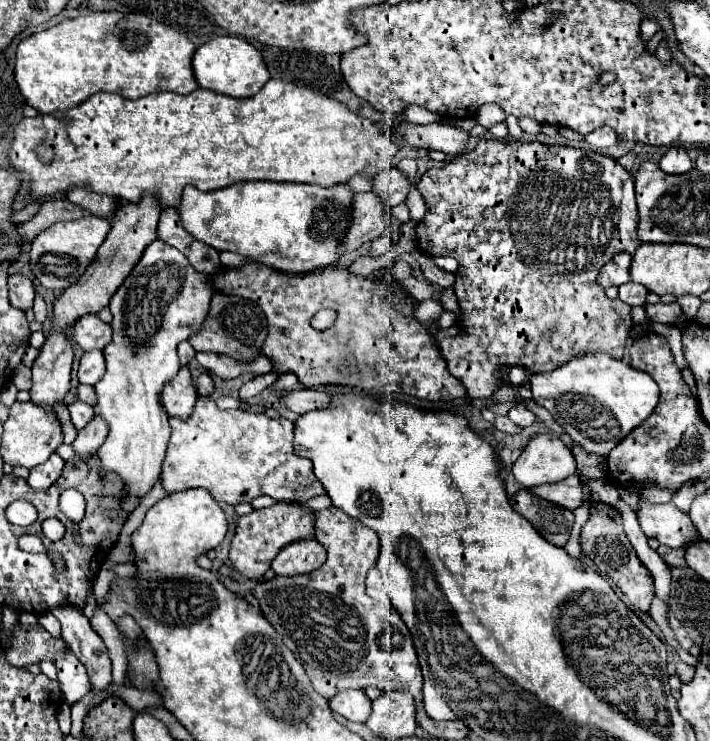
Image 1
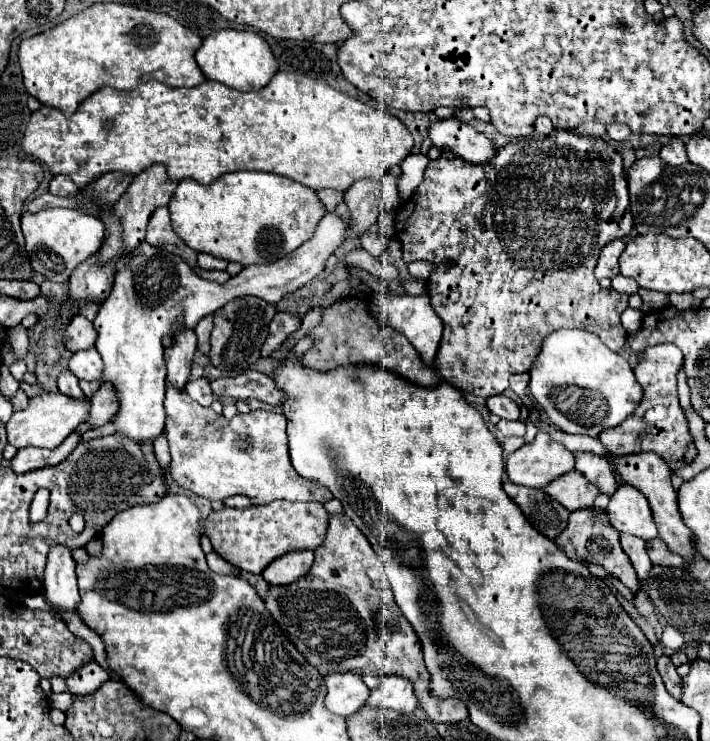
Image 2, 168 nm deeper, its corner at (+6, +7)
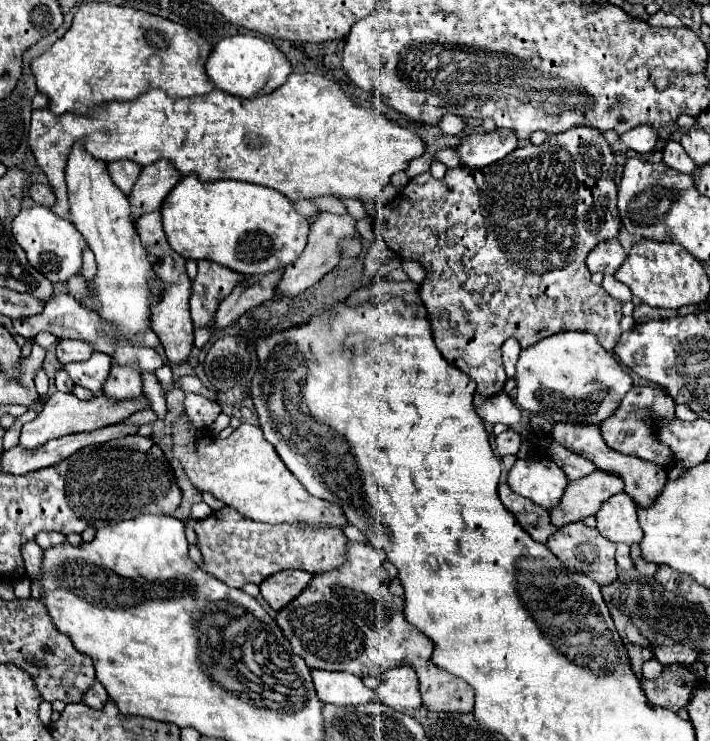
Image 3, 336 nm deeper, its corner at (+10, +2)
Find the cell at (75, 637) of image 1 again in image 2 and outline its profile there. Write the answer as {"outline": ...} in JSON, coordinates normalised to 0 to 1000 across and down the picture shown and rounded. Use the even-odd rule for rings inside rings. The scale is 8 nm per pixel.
{"outline":[[[73,737],[62,775],[62,804],[70,815],[104,823],[113,812],[104,764],[107,758],[96,737]]]}

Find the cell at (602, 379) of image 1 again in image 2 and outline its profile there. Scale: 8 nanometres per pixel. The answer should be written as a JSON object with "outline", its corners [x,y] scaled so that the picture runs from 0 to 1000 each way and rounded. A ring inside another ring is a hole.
{"outline":[[[803,443],[803,445],[783,445],[772,451],[761,467],[761,478],[746,497],[746,532],[758,543],[758,548],[772,559],[772,564],[800,586],[820,586],[842,591],[851,578],[870,575],[879,564],[885,564],[901,537],[904,521],[896,516],[887,491],[868,475],[862,475],[839,451]]]}

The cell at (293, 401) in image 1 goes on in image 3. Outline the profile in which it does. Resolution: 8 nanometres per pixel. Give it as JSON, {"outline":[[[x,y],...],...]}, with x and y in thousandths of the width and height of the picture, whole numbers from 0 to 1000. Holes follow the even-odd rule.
{"outline":[[[273,506],[273,509],[256,509],[251,514],[251,522],[259,525],[259,528],[270,528],[270,530],[282,530],[299,541],[304,541],[304,530],[296,525],[296,522],[287,522],[287,517]]]}

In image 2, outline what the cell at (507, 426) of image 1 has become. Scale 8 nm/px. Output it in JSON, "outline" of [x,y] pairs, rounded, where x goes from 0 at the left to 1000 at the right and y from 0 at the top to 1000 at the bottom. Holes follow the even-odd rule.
{"outline":[[[704,567],[699,572],[699,578],[710,586],[710,588],[738,588],[741,586],[741,575],[735,570],[715,570],[715,567]]]}

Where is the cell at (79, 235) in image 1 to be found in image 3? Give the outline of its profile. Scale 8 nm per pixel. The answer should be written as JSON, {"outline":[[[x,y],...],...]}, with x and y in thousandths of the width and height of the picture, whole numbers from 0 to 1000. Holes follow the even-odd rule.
{"outline":[[[48,277],[48,279],[31,282],[17,298],[17,314],[23,328],[34,336],[39,355],[51,366],[56,366],[68,379],[87,382],[90,377],[107,371],[115,363],[115,341],[118,336],[124,336],[124,325],[96,296],[82,293],[68,279]]]}

